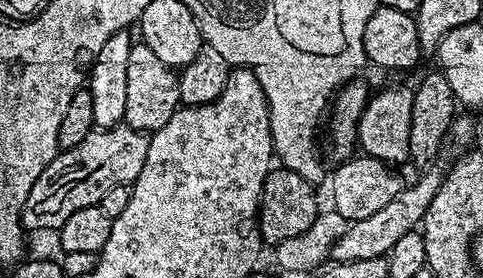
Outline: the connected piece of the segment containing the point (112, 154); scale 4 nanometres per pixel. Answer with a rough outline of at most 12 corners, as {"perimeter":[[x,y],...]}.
{"perimeter":[[94,128],[43,168],[22,227],[57,232],[143,172],[150,135]]}

